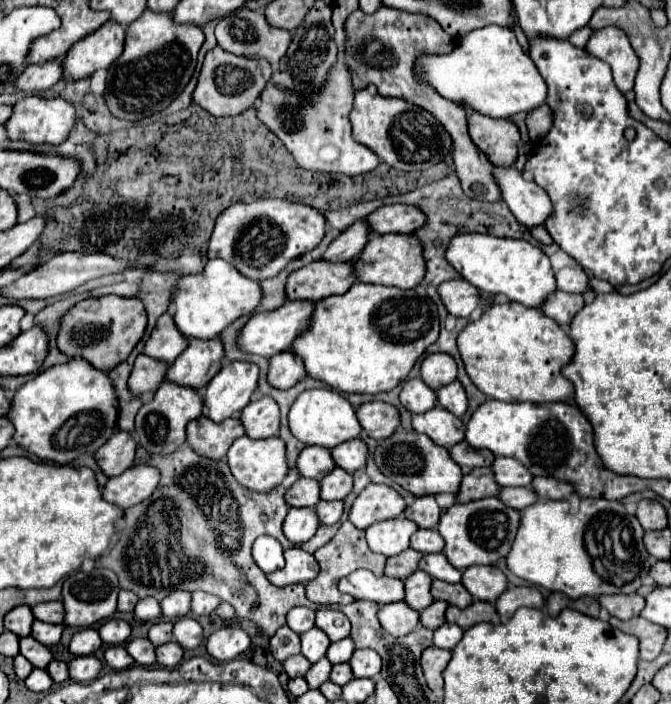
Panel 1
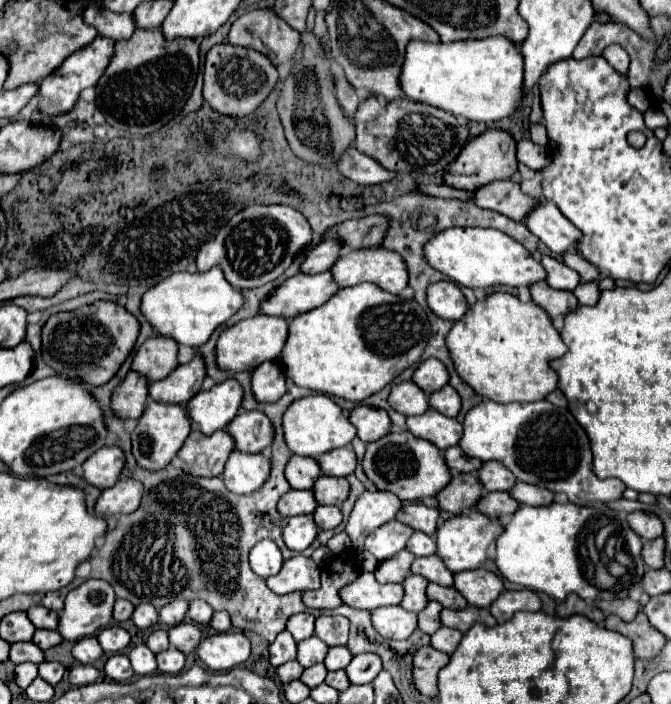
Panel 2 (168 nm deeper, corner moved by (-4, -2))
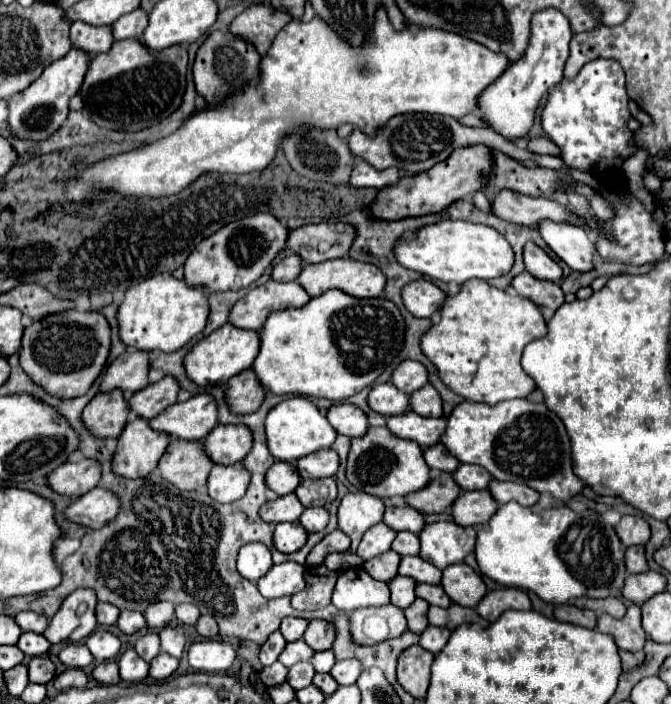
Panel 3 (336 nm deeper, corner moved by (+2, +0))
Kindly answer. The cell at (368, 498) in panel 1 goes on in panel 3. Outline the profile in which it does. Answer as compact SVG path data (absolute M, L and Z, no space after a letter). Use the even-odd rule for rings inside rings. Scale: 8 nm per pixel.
M351 492L339 504L339 528L351 538L351 548L347 552L355 554L361 542L361 536L367 528L379 524L383 520L385 502L379 496L371 496L365 492Z

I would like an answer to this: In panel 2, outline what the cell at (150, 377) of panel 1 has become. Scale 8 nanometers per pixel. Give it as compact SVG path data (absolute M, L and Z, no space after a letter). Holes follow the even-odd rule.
M129 372L125 380L113 390L111 396L111 408L115 416L119 416L121 420L141 418L145 410L145 400L149 396L147 390L149 390L147 380L137 372Z

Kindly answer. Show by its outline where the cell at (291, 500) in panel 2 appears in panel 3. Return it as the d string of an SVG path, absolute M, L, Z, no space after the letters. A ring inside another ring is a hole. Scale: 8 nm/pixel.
M285 494L285 496L277 496L275 500L269 500L267 504L263 504L259 514L265 522L279 524L279 522L299 520L303 510L305 508L303 508L303 504L299 502L299 498L295 494Z

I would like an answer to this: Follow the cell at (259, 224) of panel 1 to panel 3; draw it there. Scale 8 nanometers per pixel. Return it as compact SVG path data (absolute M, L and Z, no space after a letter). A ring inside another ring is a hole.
M257 212L253 216L229 222L213 236L201 240L201 244L189 254L185 262L185 280L191 286L205 286L209 292L249 288L285 250L287 236L289 228L269 212Z

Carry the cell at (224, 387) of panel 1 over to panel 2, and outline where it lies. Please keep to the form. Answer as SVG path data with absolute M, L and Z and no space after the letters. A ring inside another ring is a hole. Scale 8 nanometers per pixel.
M225 380L219 386L213 386L209 392L199 392L189 400L187 416L191 424L197 424L199 430L209 436L215 430L223 430L241 408L243 390L237 380Z

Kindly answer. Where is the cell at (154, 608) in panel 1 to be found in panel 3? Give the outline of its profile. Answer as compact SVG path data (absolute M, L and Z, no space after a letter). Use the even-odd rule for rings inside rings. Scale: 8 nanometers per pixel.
M121 610L117 626L123 634L133 634L133 632L141 630L143 626L147 626L147 622L145 622L145 616L137 610Z

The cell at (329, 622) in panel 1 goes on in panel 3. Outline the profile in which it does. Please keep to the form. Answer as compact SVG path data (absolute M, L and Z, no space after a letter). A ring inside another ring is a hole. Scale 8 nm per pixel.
M311 620L305 634L303 634L303 640L313 648L313 650L329 650L335 642L335 636L337 636L337 630L331 622L327 620Z

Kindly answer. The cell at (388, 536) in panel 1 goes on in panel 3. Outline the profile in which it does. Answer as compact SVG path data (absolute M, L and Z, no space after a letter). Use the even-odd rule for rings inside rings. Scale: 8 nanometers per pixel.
M379 522L363 534L363 540L357 548L357 554L363 560L371 560L371 558L391 550L391 544L393 544L395 536L397 536L397 532L393 528L389 528L385 522Z

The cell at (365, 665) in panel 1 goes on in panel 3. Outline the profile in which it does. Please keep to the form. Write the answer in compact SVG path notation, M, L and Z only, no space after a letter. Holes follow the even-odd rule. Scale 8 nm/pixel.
M345 658L345 660L339 660L333 666L331 674L337 678L337 682L341 686L347 686L347 684L355 684L357 682L361 670L363 670L363 662L359 658Z

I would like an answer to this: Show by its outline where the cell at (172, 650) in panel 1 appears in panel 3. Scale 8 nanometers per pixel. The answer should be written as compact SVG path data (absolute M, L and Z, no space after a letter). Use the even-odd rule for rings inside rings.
M161 652L157 658L151 660L151 670L149 670L149 676L155 678L155 680L165 680L169 676L173 676L173 672L177 670L177 664L179 660L177 658L171 658L169 654Z

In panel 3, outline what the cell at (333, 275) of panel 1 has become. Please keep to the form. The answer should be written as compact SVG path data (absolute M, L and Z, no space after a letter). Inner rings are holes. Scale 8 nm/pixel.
M269 280L263 286L253 288L245 298L241 298L233 306L229 322L239 328L259 330L271 312L299 308L309 300L311 296L299 282Z

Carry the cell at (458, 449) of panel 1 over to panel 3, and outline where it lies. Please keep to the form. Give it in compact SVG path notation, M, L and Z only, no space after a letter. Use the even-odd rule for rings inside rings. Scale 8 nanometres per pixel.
M439 442L437 446L431 446L423 452L425 462L429 468L437 468L437 470L445 470L445 472L455 472L459 468L459 460Z

